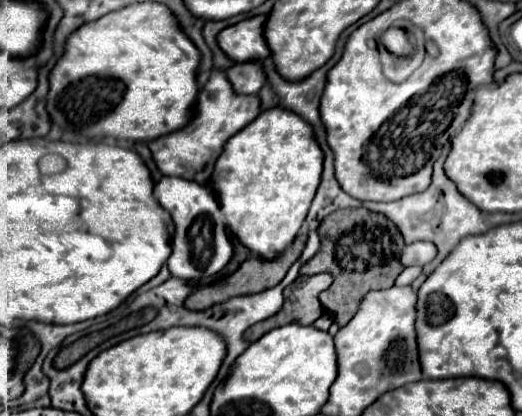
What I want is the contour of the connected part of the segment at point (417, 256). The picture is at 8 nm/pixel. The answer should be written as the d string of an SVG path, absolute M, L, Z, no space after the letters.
M417 241L417 243L411 243L403 249L401 253L401 265L403 267L413 267L413 265L419 265L423 267L425 263L429 263L433 257L437 255L437 249L433 243L425 243L425 241Z

